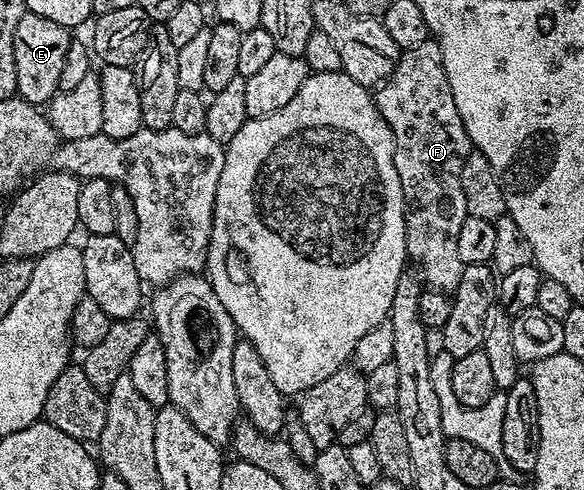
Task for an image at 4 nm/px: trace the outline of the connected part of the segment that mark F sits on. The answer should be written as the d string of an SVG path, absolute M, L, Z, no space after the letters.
M431 37L420 45L405 48L399 54L394 71L378 84L373 97L380 117L384 117L385 127L394 138L394 164L406 206L406 258L418 266L417 274L429 290L431 287L431 292L453 293L456 285L460 285L460 273L464 266L456 240L460 237L460 225L464 225L467 216L464 193L460 189L460 169L464 169L464 161L470 155L472 144L464 129L464 121L460 121L460 109L456 109L454 94L444 73L440 45L436 40Z

